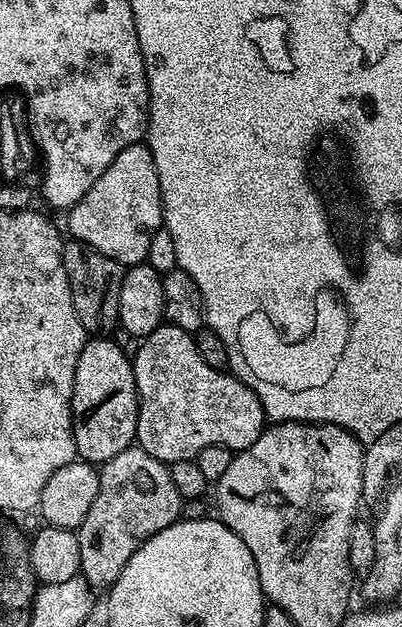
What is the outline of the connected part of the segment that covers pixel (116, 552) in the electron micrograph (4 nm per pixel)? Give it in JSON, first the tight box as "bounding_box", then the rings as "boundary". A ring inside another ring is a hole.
{"bounding_box":[77,447,185,590],"boundary":[[[132,447],[121,451],[121,455],[113,455],[113,459],[103,462],[99,469],[99,486],[97,499],[93,499],[93,507],[89,507],[89,515],[85,515],[85,523],[77,530],[81,543],[80,574],[91,584],[92,590],[110,590],[117,583],[125,563],[153,535],[157,535],[165,527],[180,520],[179,513],[185,508],[183,496],[173,487],[170,468],[164,462],[149,455],[144,449]]]}

